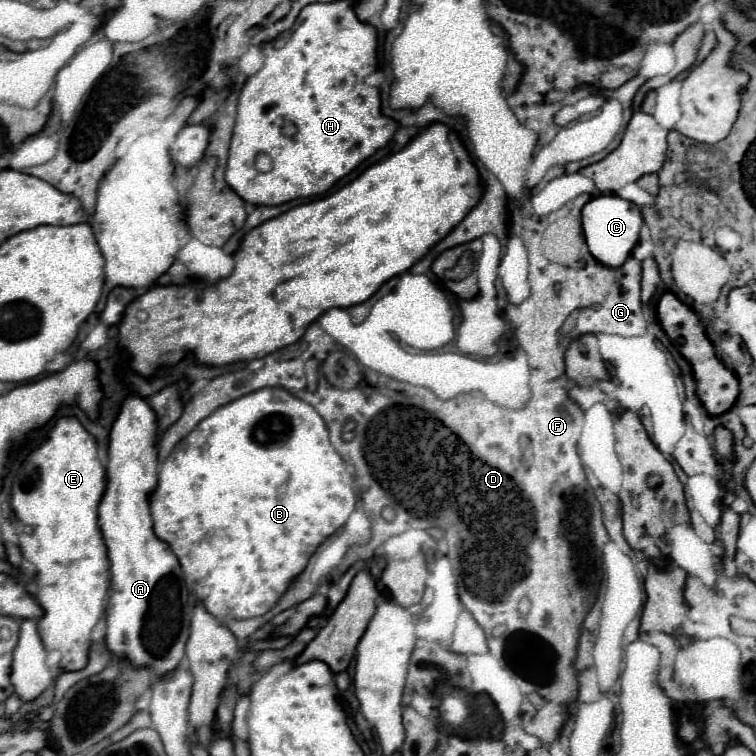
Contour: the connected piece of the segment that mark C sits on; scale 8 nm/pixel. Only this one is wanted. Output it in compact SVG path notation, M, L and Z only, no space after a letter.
M615 194L595 196L583 206L583 232L589 252L593 254L595 260L599 260L605 266L621 266L625 258L629 258L633 246L639 240L641 224L643 224L641 210Z

